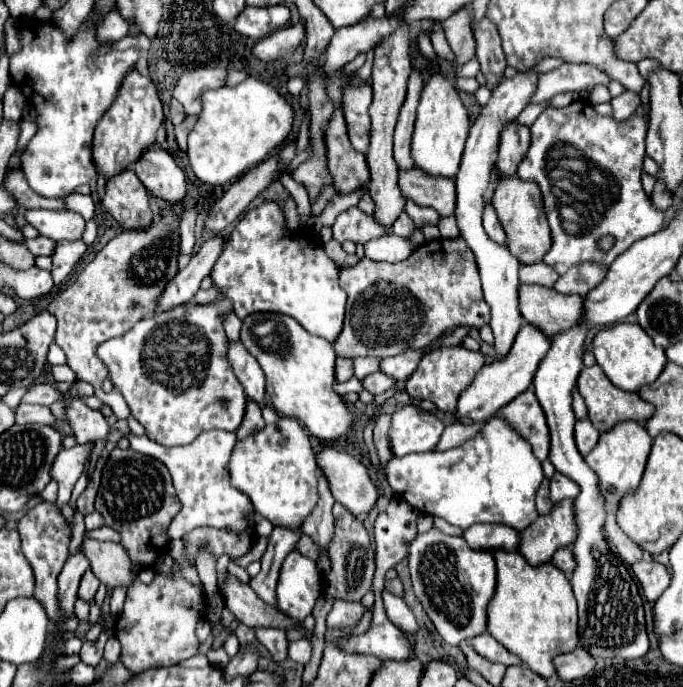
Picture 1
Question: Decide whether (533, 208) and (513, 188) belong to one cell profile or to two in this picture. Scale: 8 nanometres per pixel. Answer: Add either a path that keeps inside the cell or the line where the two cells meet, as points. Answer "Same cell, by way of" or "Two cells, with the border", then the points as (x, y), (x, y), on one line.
Same cell, by way of (522, 200)

